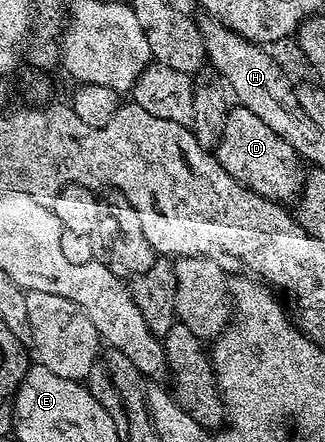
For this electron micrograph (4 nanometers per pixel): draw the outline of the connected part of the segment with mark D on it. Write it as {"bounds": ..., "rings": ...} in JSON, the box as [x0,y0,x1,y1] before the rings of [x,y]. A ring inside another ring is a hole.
{"bounds":[213,107,305,203],"rings":[[[242,107],[228,108],[225,127],[213,156],[219,160],[221,167],[225,167],[225,171],[229,171],[229,175],[233,175],[233,179],[237,179],[237,183],[265,199],[288,203],[300,196],[305,176],[304,162],[281,135],[253,115],[252,111]]]}

